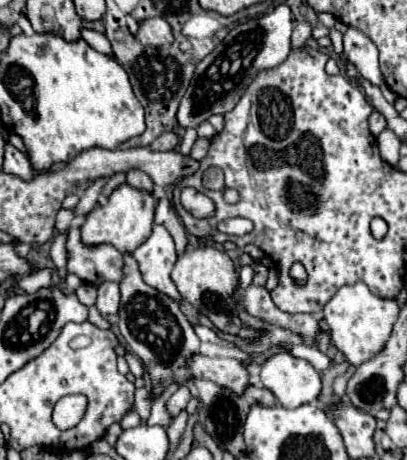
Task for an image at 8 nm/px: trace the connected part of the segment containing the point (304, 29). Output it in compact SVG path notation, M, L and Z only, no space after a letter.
M299 21L293 29L293 37L291 37L291 43L293 47L303 47L305 41L311 37L313 33L313 25L309 21Z

